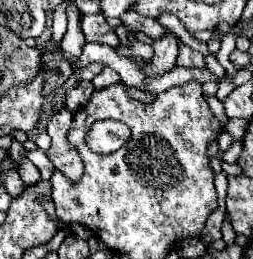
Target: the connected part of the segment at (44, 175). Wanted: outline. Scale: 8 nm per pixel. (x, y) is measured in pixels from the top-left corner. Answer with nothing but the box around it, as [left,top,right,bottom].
[27,149,53,181]

